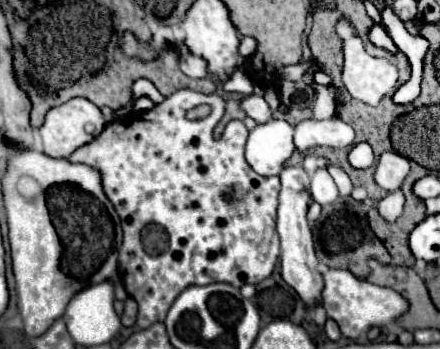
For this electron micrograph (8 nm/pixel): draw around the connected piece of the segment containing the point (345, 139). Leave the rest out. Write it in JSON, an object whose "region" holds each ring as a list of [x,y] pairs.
{"region":[[[326,119],[326,121],[302,121],[296,125],[296,147],[300,151],[308,151],[318,145],[328,147],[348,147],[354,143],[354,129],[342,119]]]}

